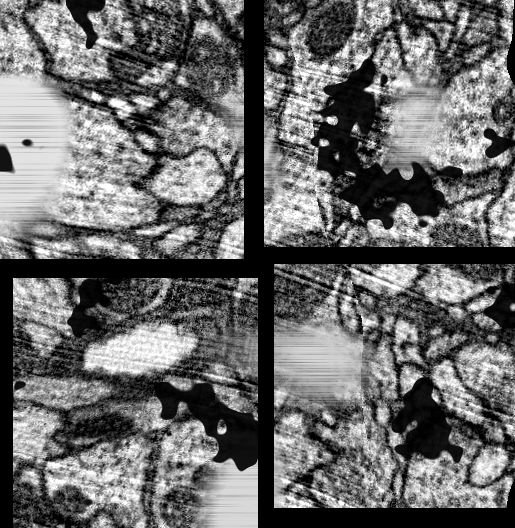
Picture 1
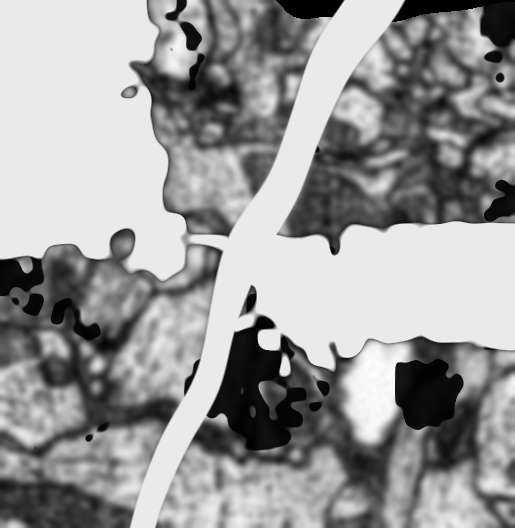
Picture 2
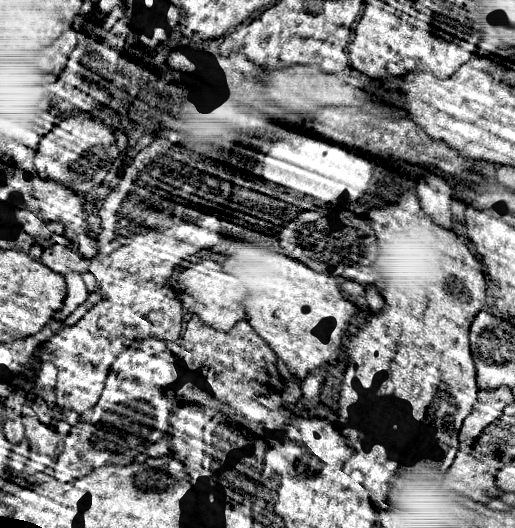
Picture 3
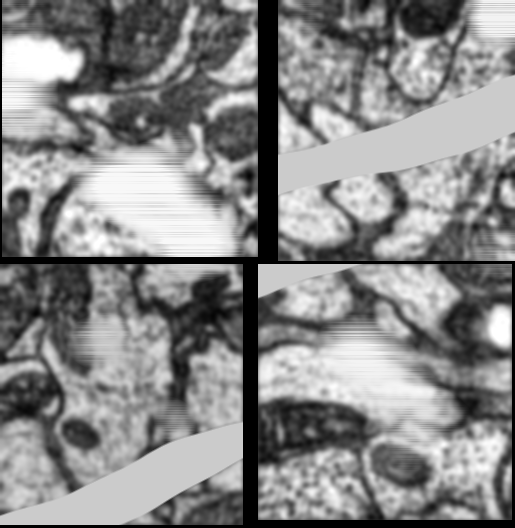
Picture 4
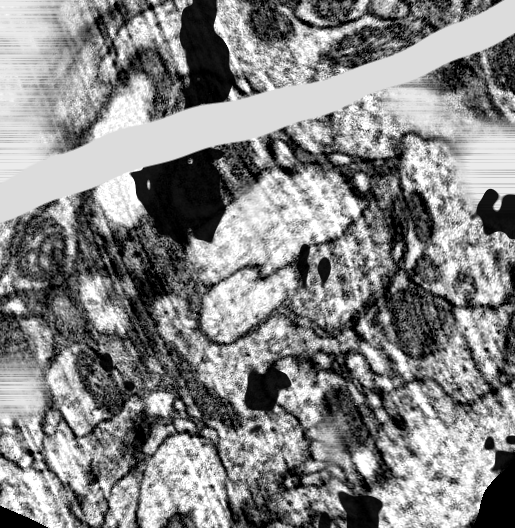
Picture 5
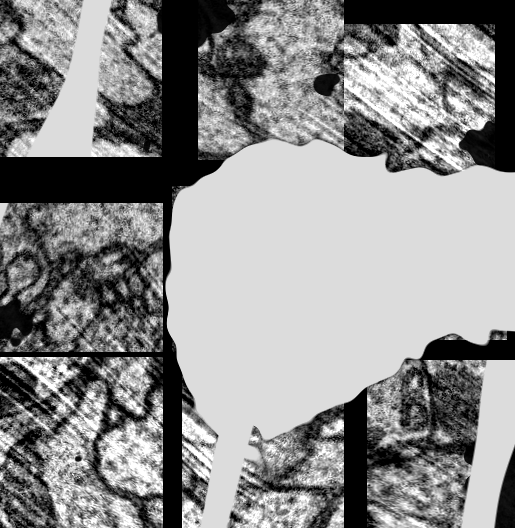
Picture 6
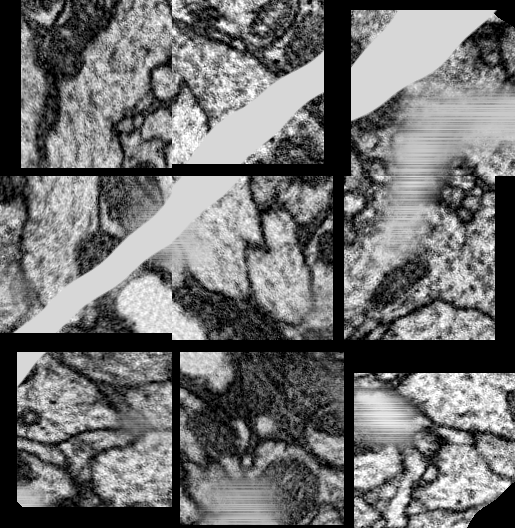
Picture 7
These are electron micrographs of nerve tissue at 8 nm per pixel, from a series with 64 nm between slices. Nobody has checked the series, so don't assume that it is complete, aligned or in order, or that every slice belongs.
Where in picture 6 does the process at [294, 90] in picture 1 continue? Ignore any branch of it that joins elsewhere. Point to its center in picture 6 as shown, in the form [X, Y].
[74, 303]

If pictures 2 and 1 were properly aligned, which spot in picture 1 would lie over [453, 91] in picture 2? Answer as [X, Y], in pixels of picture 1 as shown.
[424, 350]

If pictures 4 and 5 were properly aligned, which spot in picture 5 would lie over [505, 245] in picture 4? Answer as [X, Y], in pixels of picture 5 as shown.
[150, 404]

